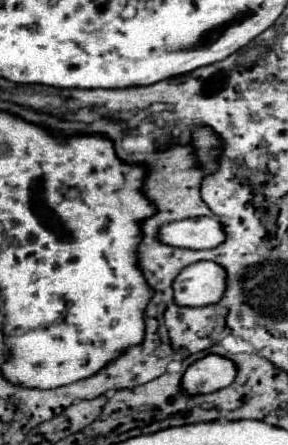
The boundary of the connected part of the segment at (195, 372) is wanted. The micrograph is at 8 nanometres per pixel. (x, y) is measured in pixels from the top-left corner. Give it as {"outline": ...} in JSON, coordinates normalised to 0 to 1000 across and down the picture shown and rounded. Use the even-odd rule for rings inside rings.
{"outline":[[[712,798],[705,807],[677,811],[635,843],[628,865],[635,879],[656,888],[677,883],[740,883],[760,879],[823,847],[823,820],[767,798]]]}

